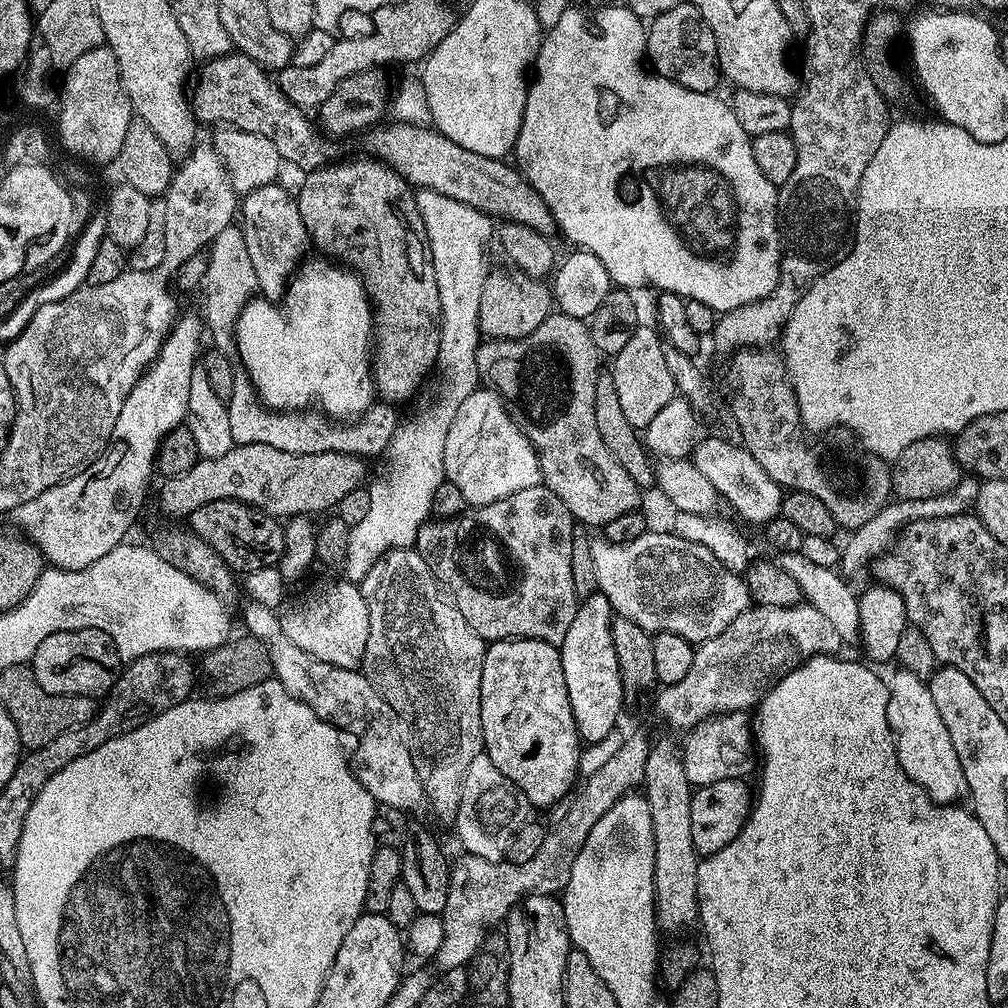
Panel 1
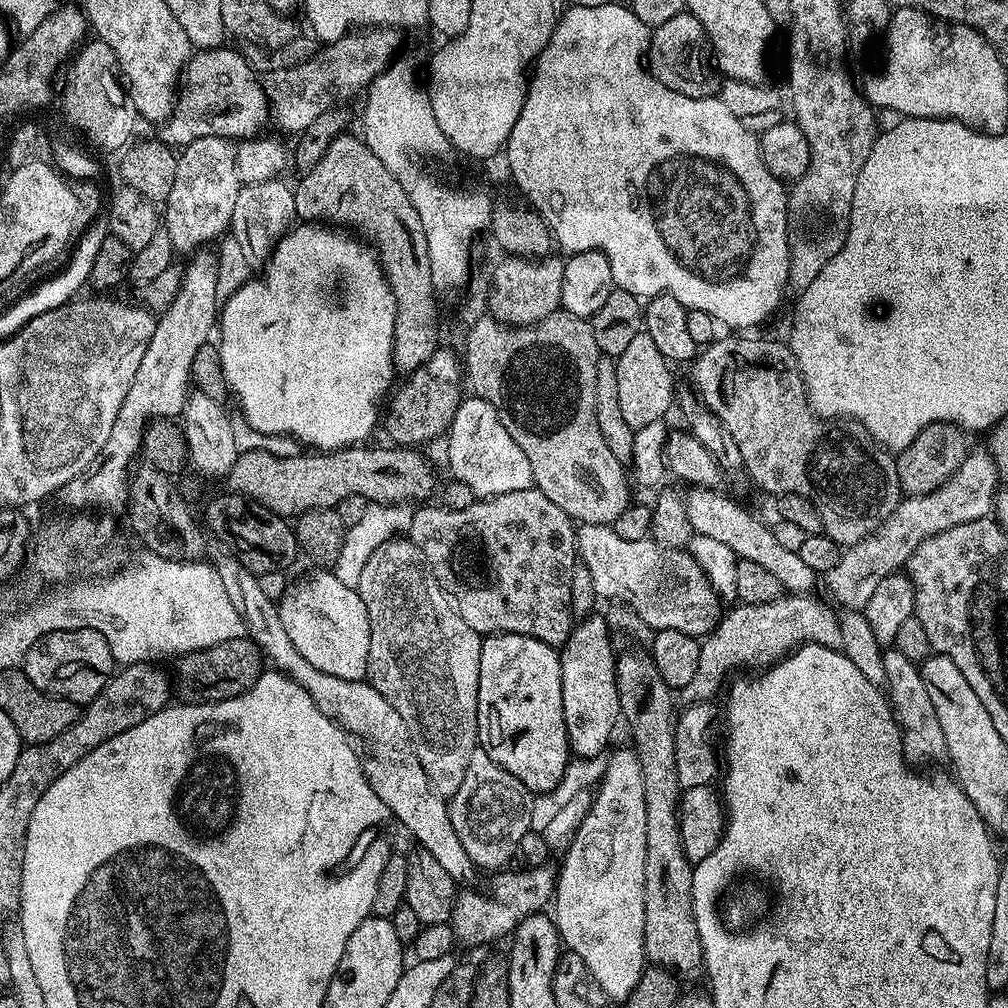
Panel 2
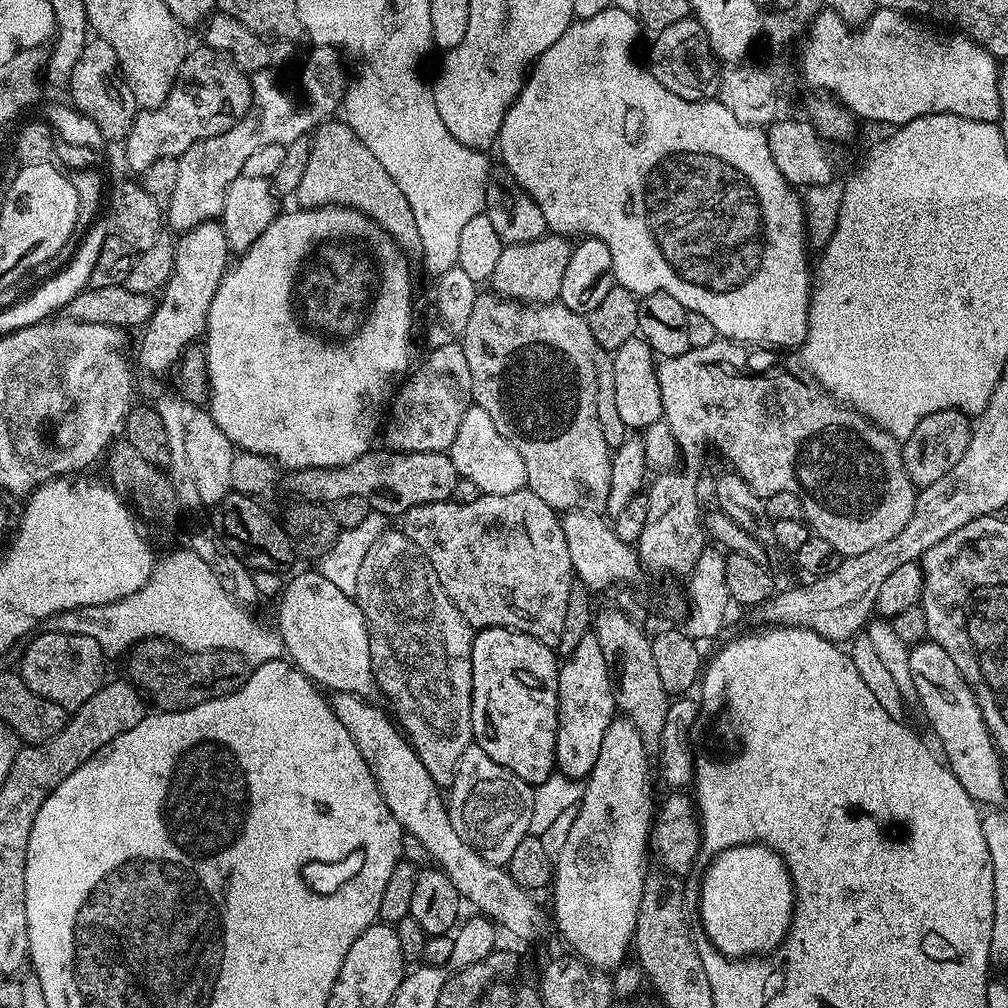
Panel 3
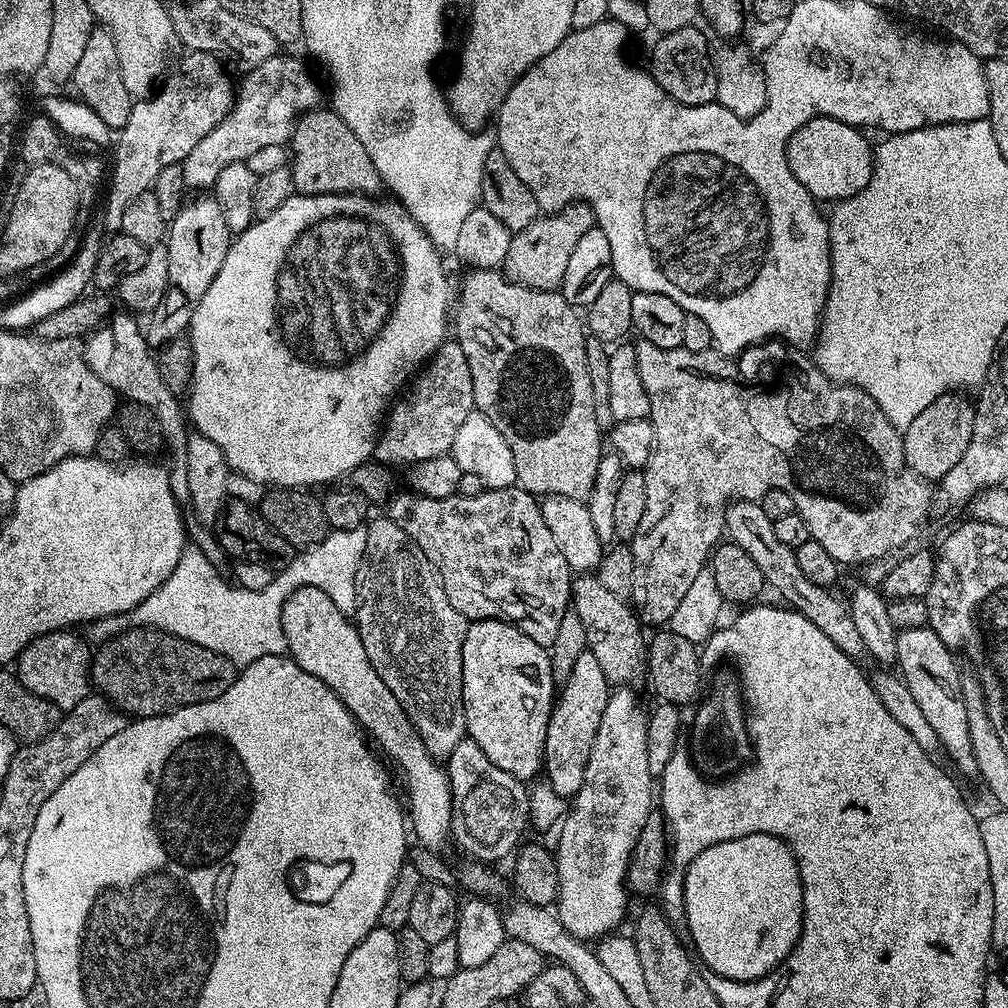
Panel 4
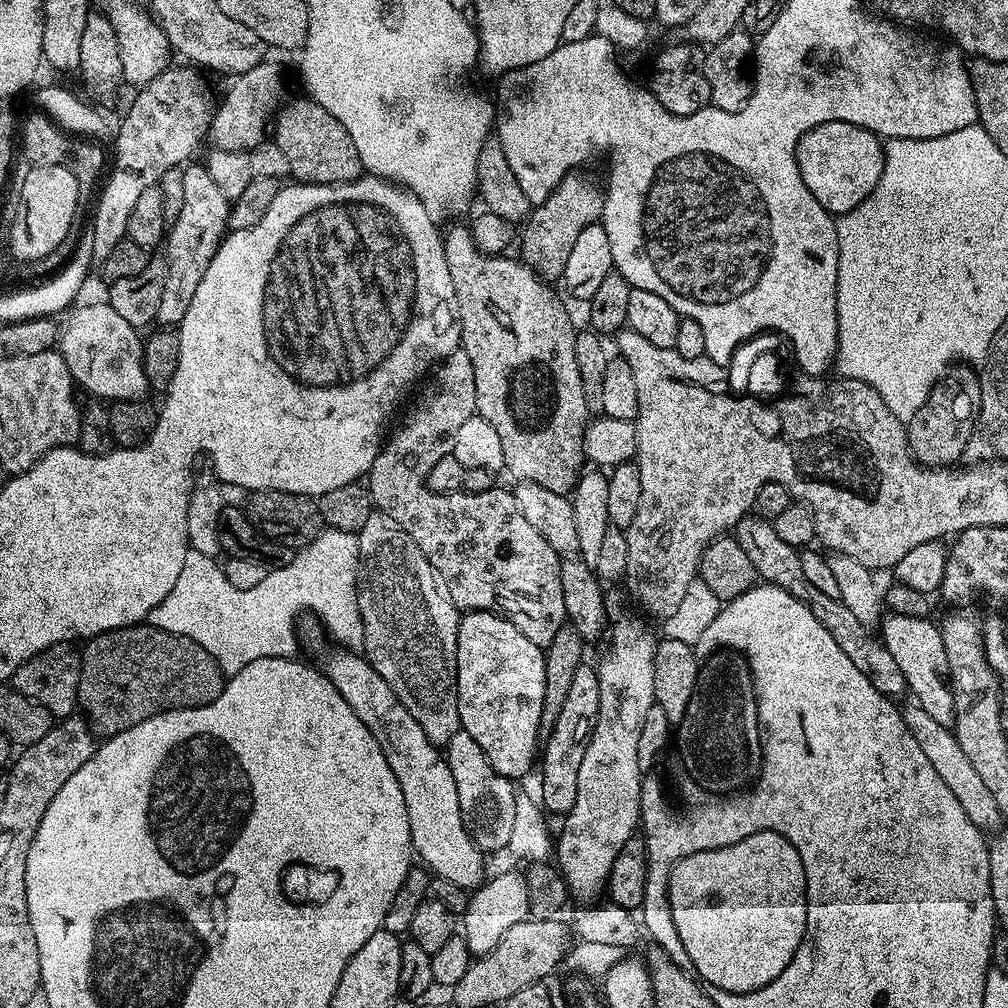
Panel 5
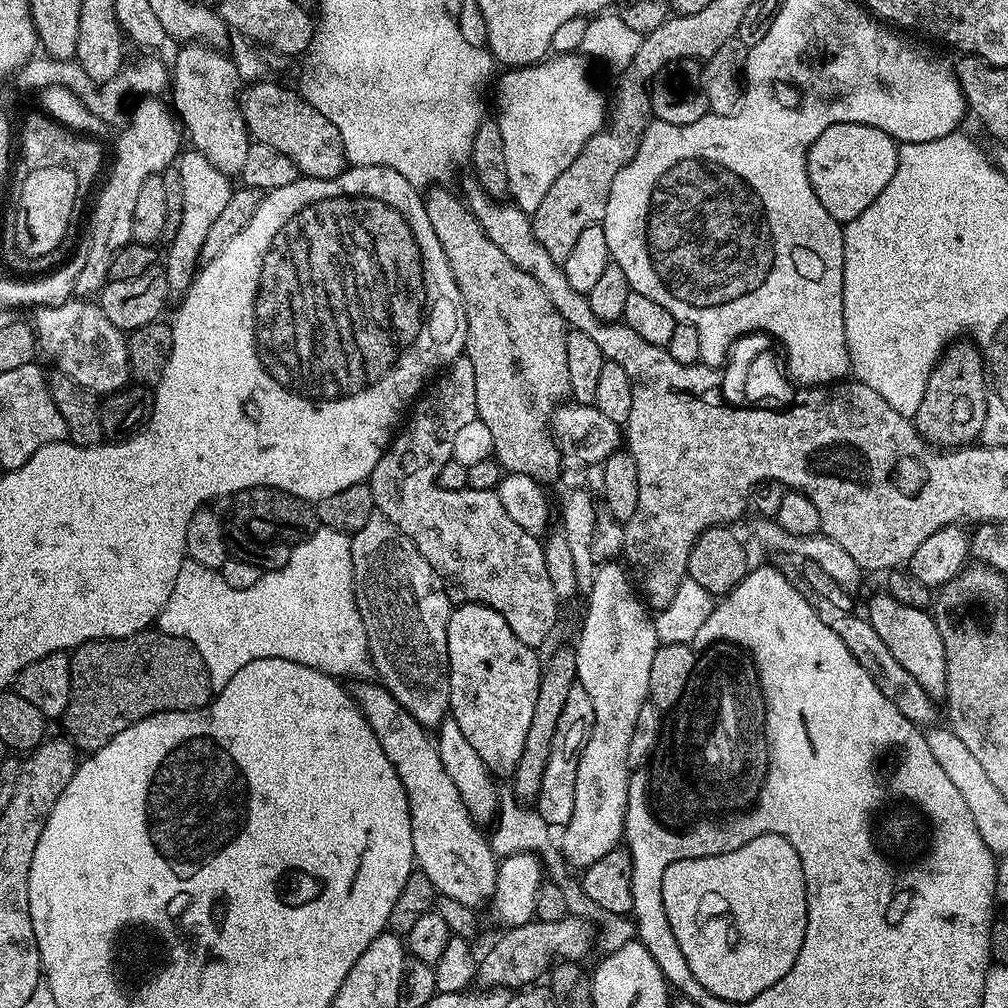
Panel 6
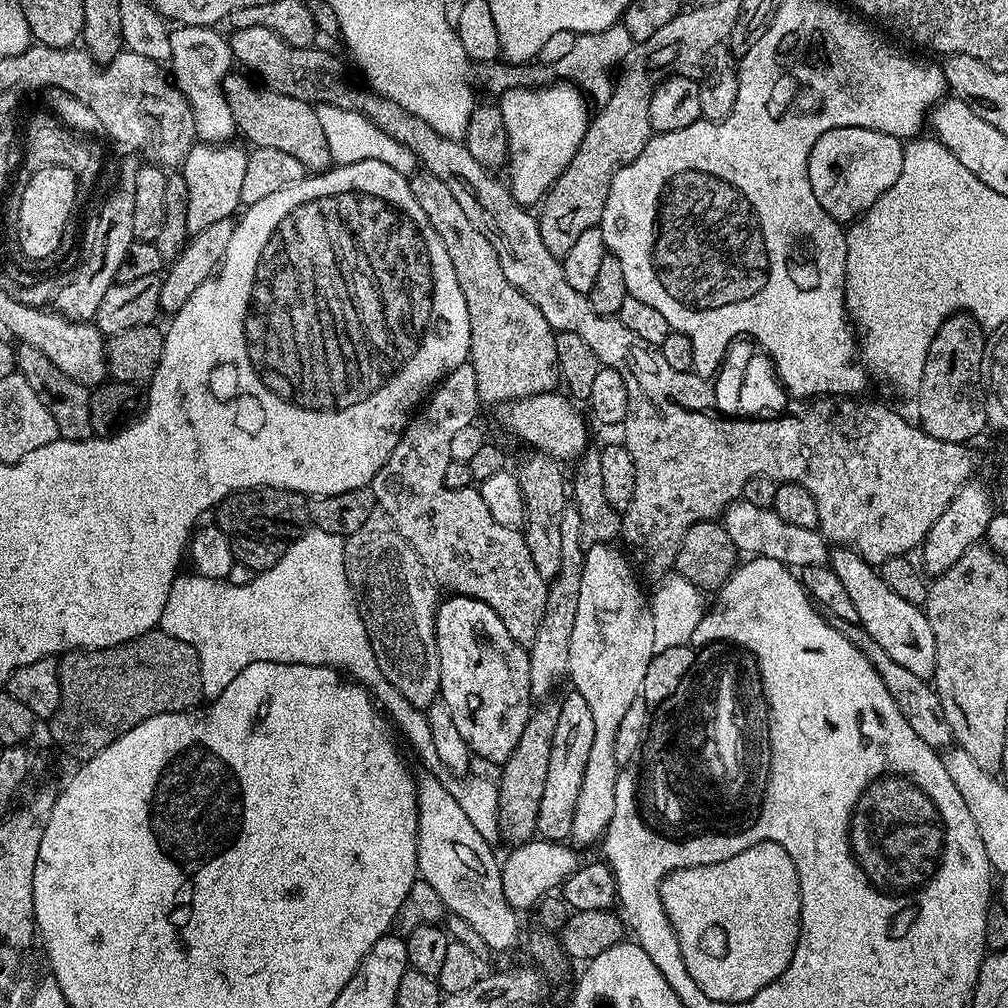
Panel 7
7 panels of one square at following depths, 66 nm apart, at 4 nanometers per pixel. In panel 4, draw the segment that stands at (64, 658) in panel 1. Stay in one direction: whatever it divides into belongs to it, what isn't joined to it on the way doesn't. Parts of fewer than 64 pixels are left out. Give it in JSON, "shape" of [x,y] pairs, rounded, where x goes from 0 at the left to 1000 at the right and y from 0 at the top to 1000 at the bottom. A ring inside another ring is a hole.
{"shape":[[[71,625],[51,627],[45,631],[39,631],[34,637],[26,640],[20,650],[14,656],[15,670],[20,672],[22,681],[38,692],[46,692],[54,696],[62,704],[77,700],[89,689],[91,678],[91,652],[92,644],[87,644],[88,636],[82,635]]]}

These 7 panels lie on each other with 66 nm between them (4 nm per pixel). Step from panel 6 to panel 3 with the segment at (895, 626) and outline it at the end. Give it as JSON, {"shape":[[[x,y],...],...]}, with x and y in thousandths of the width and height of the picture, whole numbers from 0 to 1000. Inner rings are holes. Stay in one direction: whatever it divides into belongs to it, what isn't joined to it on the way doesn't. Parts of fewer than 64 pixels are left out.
{"shape":[[[924,637],[904,640],[903,669],[907,673],[908,691],[917,700],[917,710],[925,721],[927,729],[933,733],[932,745],[940,763],[954,776],[954,784],[962,788],[969,799],[992,800],[996,794],[996,762],[994,752],[974,712],[974,704],[964,688],[964,682],[954,673],[950,661],[935,641]]]}

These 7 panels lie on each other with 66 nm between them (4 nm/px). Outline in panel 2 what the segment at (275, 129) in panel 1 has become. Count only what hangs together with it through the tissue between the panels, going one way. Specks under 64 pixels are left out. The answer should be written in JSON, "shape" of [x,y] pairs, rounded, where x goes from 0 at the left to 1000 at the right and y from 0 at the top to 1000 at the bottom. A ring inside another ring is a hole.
{"shape":[[[226,47],[200,48],[191,51],[188,56],[177,84],[175,104],[171,106],[167,118],[158,124],[158,142],[166,145],[182,145],[205,135],[250,137],[261,132],[258,130],[261,129],[262,122],[267,122],[268,119],[268,104],[263,80],[247,65],[245,55],[241,51],[233,52],[232,49]]]}

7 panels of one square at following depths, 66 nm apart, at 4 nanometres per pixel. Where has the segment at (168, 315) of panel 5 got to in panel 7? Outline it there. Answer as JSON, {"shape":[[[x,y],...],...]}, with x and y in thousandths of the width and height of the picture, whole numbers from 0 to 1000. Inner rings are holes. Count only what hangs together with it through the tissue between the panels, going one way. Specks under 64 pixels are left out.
{"shape":[[[195,141],[185,153],[181,164],[181,170],[185,177],[185,224],[188,231],[193,232],[204,228],[204,224],[212,224],[212,220],[225,218],[231,212],[233,206],[239,205],[240,176],[244,173],[244,161],[246,151],[238,148],[234,141],[223,141],[220,143],[204,143]]]}

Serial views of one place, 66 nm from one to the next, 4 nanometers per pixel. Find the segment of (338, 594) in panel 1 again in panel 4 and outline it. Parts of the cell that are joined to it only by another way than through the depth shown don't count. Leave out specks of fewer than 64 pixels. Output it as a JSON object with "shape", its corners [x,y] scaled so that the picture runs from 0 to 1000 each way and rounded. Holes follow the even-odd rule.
{"shape":[[[297,583],[292,589],[286,591],[280,601],[280,625],[282,635],[286,638],[285,650],[293,655],[296,661],[300,661],[304,669],[312,669],[312,673],[323,677],[323,681],[331,685],[331,688],[341,697],[343,704],[347,704],[347,708],[357,717],[364,729],[371,734],[373,732],[374,739],[378,738],[382,746],[380,749],[382,751],[385,749],[397,761],[397,766],[401,769],[401,778],[405,784],[403,802],[407,807],[407,821],[412,832],[413,829],[417,832],[416,840],[434,846],[440,843],[444,833],[446,837],[448,829],[448,777],[444,774],[444,767],[438,761],[438,755],[428,750],[423,744],[411,716],[407,716],[403,704],[399,704],[399,696],[395,696],[395,692],[387,688],[387,681],[383,681],[383,677],[375,673],[375,665],[367,661],[363,641],[359,641],[359,633],[352,618],[342,607],[335,605],[335,601],[331,601],[327,589],[314,583]]]}

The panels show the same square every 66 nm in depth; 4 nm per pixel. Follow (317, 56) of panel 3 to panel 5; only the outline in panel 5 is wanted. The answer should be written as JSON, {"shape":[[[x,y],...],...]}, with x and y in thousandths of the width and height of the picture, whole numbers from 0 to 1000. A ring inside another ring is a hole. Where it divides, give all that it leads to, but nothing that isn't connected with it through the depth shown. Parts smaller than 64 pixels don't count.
{"shape":[[[263,58],[258,61],[256,65],[231,74],[229,79],[230,84],[227,85],[222,100],[219,103],[217,100],[216,106],[213,108],[205,138],[207,140],[211,139],[214,142],[213,146],[219,151],[246,151],[263,142],[268,120],[273,116],[280,102],[280,96],[278,96],[278,67],[269,58]]]}

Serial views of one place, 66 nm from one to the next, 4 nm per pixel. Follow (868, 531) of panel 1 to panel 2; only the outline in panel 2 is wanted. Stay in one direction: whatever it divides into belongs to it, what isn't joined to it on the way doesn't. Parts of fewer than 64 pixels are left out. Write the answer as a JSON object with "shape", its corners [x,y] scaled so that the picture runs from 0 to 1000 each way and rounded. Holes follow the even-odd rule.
{"shape":[[[979,446],[961,447],[954,462],[950,462],[947,470],[938,478],[935,478],[931,486],[894,495],[885,512],[879,514],[879,518],[869,527],[855,538],[838,543],[834,547],[831,562],[819,568],[819,575],[825,578],[826,589],[834,591],[837,595],[846,595],[849,598],[846,600],[849,601],[863,597],[863,589],[867,589],[871,577],[894,566],[907,550],[907,546],[911,546],[911,542],[919,534],[935,530],[935,526],[942,526],[946,522],[954,522],[958,518],[983,513],[992,479],[992,469],[988,466],[984,451]]]}

